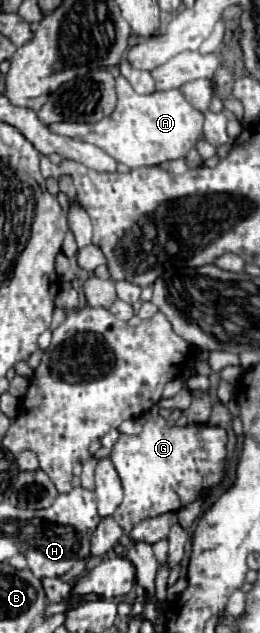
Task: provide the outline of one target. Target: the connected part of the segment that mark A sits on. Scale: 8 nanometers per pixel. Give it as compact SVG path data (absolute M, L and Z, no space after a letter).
M120 75L116 77L118 105L112 115L98 123L52 123L50 131L70 139L92 143L112 155L118 163L132 169L144 165L160 165L172 159L186 157L186 153L196 145L198 133L204 125L204 115L198 113L184 97L180 89L156 91L150 95L138 95L130 83Z

